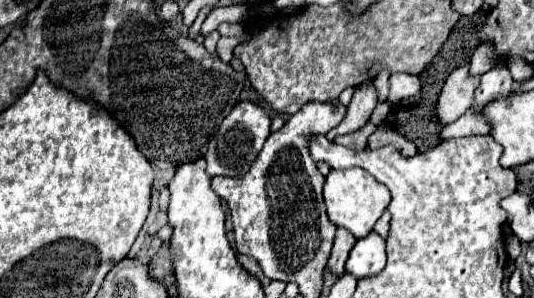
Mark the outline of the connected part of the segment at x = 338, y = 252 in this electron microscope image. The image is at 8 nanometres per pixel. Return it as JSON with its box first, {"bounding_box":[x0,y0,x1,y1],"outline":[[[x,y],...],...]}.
{"bounding_box":[327,228,357,278],"outline":[[[337,228],[335,244],[333,244],[333,250],[331,250],[331,256],[329,256],[329,262],[327,262],[327,270],[333,272],[337,278],[341,278],[345,274],[345,262],[349,258],[351,248],[355,246],[355,242],[357,240],[347,230]]]}

